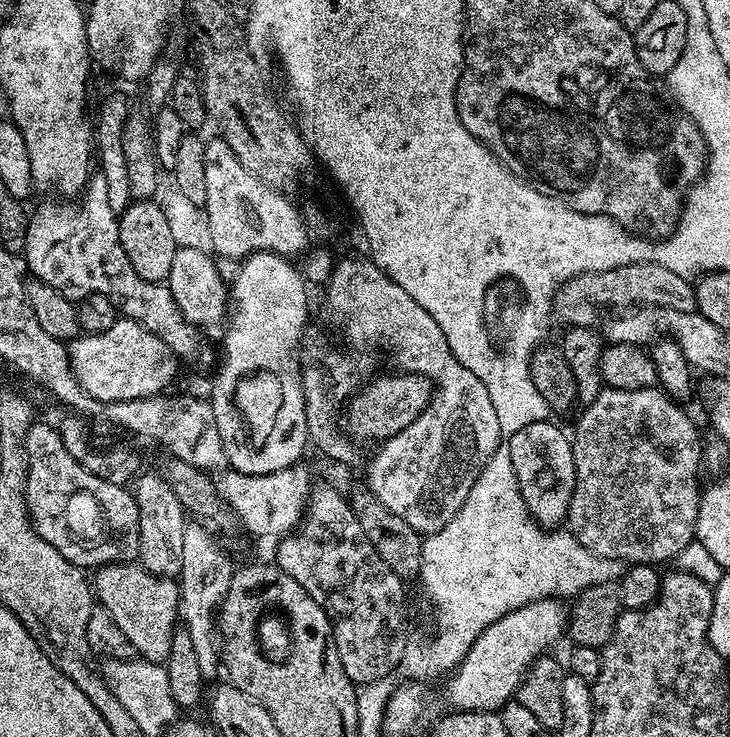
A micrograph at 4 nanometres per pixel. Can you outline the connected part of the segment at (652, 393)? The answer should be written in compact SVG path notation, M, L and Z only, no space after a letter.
M607 386L600 389L598 398L590 402L583 409L580 421L576 424L576 436L571 437L572 453L574 454L574 470L576 471L577 495L572 497L568 507L566 521L567 531L586 550L590 550L595 556L610 558L611 560L623 560L632 566L660 566L663 560L675 561L682 550L686 550L688 544L696 540L696 519L699 514L702 483L700 484L700 464L702 468L702 444L700 448L700 432L696 424L683 412L679 403L668 399L667 394L659 387L643 388L642 390L618 390Z

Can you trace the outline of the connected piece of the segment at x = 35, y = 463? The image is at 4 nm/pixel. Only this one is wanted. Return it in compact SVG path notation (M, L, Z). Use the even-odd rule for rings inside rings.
M33 423L26 434L24 453L28 456L28 485L24 495L28 503L28 516L36 527L36 533L50 542L50 546L54 546L62 558L77 564L79 568L96 570L106 564L126 564L139 557L140 511L135 495L127 487L106 482L98 478L98 474L90 474L90 470L86 470L86 466L82 466L82 462L78 462L70 450L66 450L59 431L53 425L51 428L48 424Z

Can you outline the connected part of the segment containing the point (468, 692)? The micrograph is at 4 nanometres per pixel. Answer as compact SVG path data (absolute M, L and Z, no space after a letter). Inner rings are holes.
M556 598L547 600L535 600L518 610L503 616L498 622L492 624L479 638L470 646L470 654L460 663L459 668L451 673L448 684L448 700L453 709L461 712L496 712L504 707L509 700L515 697L520 688L528 669L532 667L535 660L549 651L548 648L559 636L563 637L566 632L566 608Z

